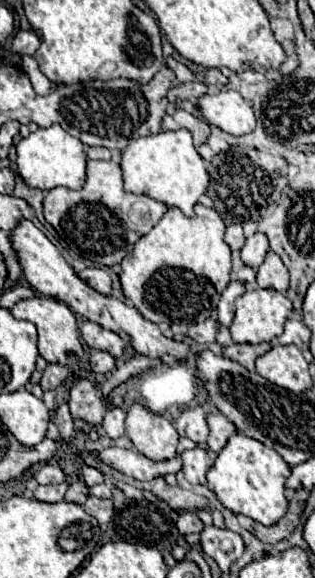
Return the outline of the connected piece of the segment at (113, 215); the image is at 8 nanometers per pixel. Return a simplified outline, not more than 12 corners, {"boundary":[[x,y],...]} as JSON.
{"boundary":[[87,161],[55,187],[45,219],[83,259],[113,267],[167,207],[123,189],[121,167]]}

